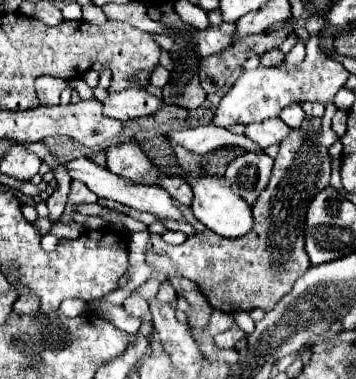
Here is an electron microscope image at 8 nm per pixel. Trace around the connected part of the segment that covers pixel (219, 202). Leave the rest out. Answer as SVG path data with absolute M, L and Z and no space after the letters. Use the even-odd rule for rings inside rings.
M167 134L165 138L169 140L171 148L175 150L175 156L177 156L177 162L179 162L179 168L183 170L183 178L187 180L187 184L193 188L193 214L195 218L205 224L209 230L213 230L215 234L223 236L223 238L239 238L239 236L245 236L249 230L251 230L251 224L253 224L253 218L251 218L251 206L233 192L229 180L225 180L225 176L209 176L205 170L203 170L203 164L201 164L201 156L195 154L195 152L189 152L185 150L183 146L179 146L177 142L173 142Z

